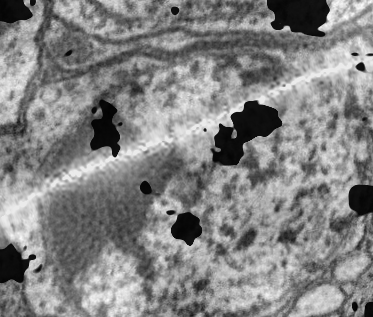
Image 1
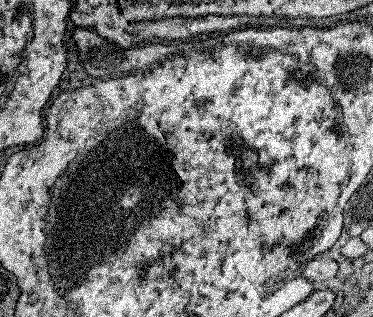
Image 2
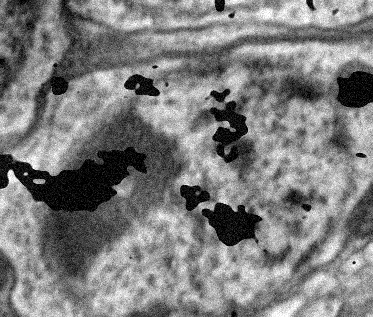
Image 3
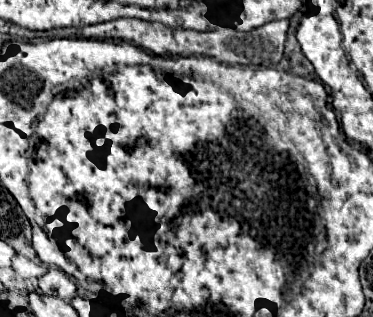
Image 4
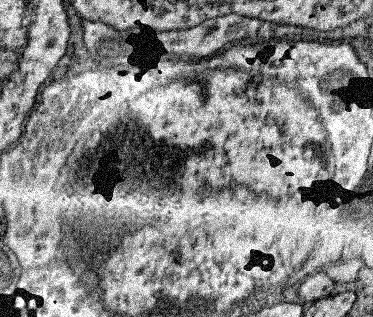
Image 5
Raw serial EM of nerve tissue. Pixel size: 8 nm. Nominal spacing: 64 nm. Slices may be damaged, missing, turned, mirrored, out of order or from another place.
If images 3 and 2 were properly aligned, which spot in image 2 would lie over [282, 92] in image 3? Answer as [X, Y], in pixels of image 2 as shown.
[277, 80]

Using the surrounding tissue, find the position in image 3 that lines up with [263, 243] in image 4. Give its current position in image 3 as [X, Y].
[109, 243]

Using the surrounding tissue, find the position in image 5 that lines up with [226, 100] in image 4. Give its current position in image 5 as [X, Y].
[138, 99]

